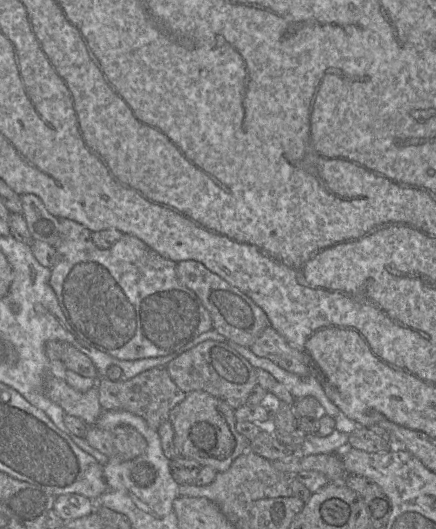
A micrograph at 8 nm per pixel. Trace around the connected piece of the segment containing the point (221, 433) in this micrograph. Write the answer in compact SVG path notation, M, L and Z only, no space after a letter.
M192 391L169 413L174 429L174 444L178 454L210 466L217 472L227 471L234 460L249 450L248 439L235 427L234 410L226 401L207 392Z

